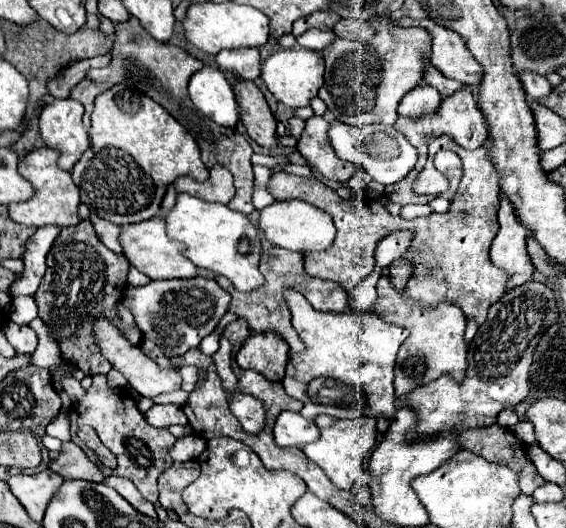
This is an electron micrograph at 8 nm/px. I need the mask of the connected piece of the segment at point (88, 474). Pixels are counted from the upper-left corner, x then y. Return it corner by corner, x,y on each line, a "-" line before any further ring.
68,441
62,445
60,455
52,459
49,469
64,477
64,479
84,479
84,481
102,481
102,471
88,461
88,457
82,453
82,449

